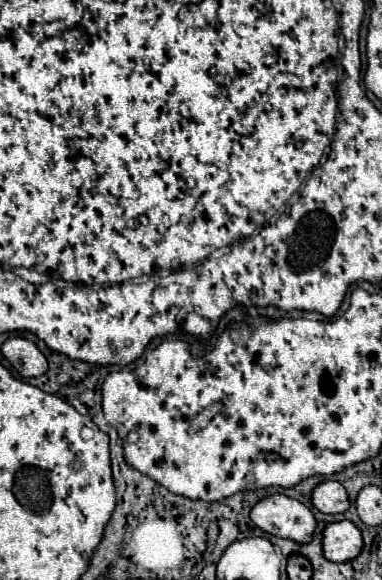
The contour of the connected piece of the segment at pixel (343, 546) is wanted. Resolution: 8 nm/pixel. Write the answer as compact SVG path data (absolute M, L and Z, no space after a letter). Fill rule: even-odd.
M347 519L327 523L323 529L323 557L335 563L351 561L363 547L361 531Z

